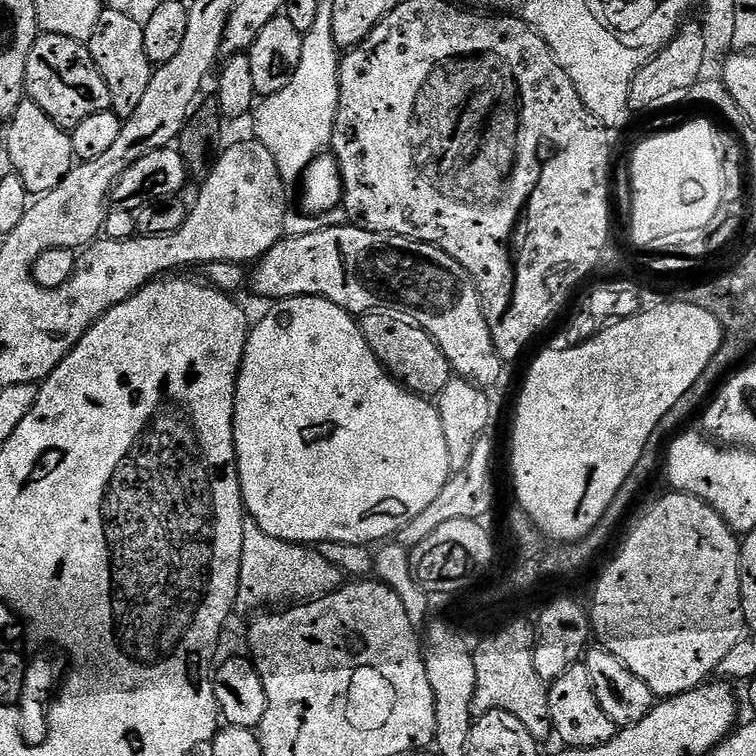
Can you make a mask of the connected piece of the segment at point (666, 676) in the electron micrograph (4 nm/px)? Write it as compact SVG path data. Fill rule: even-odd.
M677 491L671 495L662 497L637 522L616 561L601 574L592 608L590 604L590 628L595 639L600 639L599 647L614 654L630 674L638 674L656 698L677 696L700 687L746 632L740 597L742 544L737 533L696 496Z

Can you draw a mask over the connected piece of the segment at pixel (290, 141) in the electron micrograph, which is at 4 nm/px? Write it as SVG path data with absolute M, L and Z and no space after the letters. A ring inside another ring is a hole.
M324 2L314 26L304 33L302 59L298 61L298 70L294 70L294 78L278 94L265 96L255 105L254 138L273 154L281 178L288 186L299 185L307 167L332 143L340 101L341 59L341 49L334 42L332 5Z

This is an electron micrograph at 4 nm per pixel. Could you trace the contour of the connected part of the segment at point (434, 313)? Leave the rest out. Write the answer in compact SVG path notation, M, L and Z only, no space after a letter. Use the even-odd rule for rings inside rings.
M345 222L337 228L314 230L314 234L284 236L268 253L255 261L252 269L250 288L252 284L253 294L261 296L267 302L289 300L295 296L321 296L353 314L363 314L387 306L389 309L399 310L412 323L430 334L442 354L446 354L446 358L452 363L455 375L463 376L481 386L489 386L500 376L502 361L490 338L490 326L486 326L480 295L470 274L461 264L454 262L450 254L433 244L378 234Z

